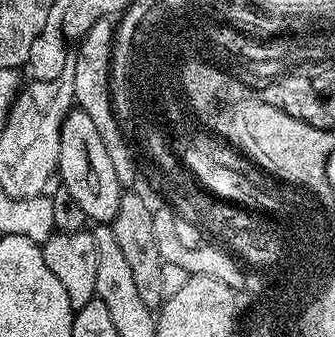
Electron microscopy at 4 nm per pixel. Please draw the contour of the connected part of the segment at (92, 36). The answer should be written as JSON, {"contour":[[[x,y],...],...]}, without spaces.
{"contour":[[[101,18],[88,28],[88,32],[77,43],[78,55],[73,55],[72,81],[74,84],[75,103],[88,112],[90,119],[96,123],[100,132],[100,140],[104,140],[104,148],[108,148],[108,157],[112,160],[112,168],[116,168],[116,176],[122,181],[123,187],[130,188],[134,182],[136,166],[132,162],[130,143],[127,141],[121,128],[118,126],[117,116],[114,114],[113,104],[110,99],[110,63],[113,56],[114,35],[116,22],[114,18]]]}

